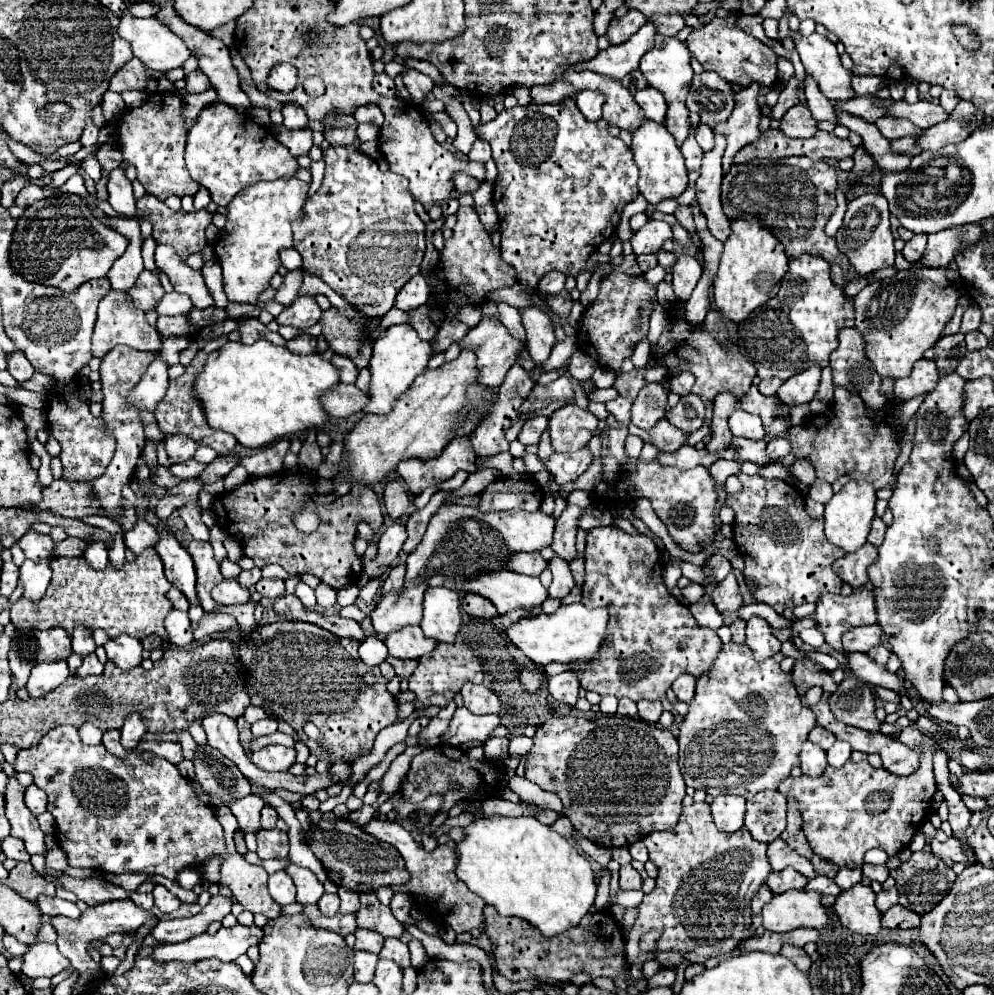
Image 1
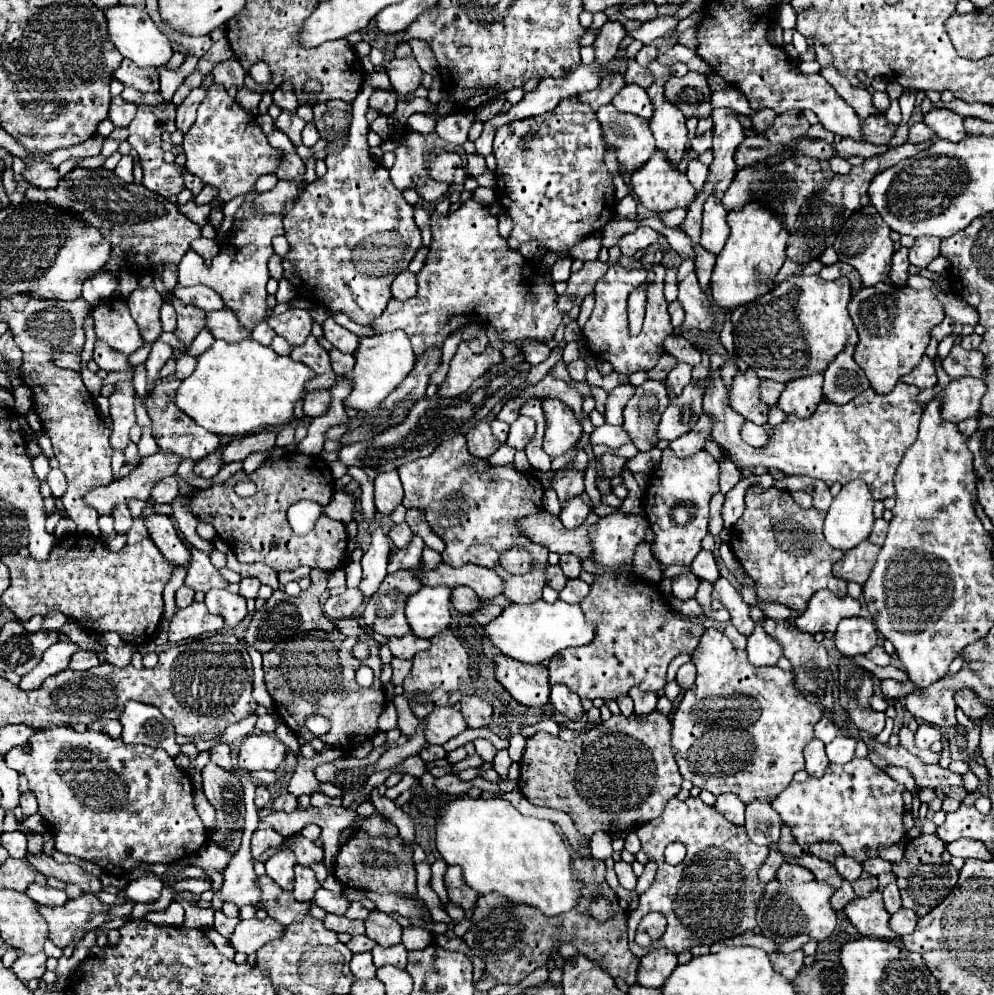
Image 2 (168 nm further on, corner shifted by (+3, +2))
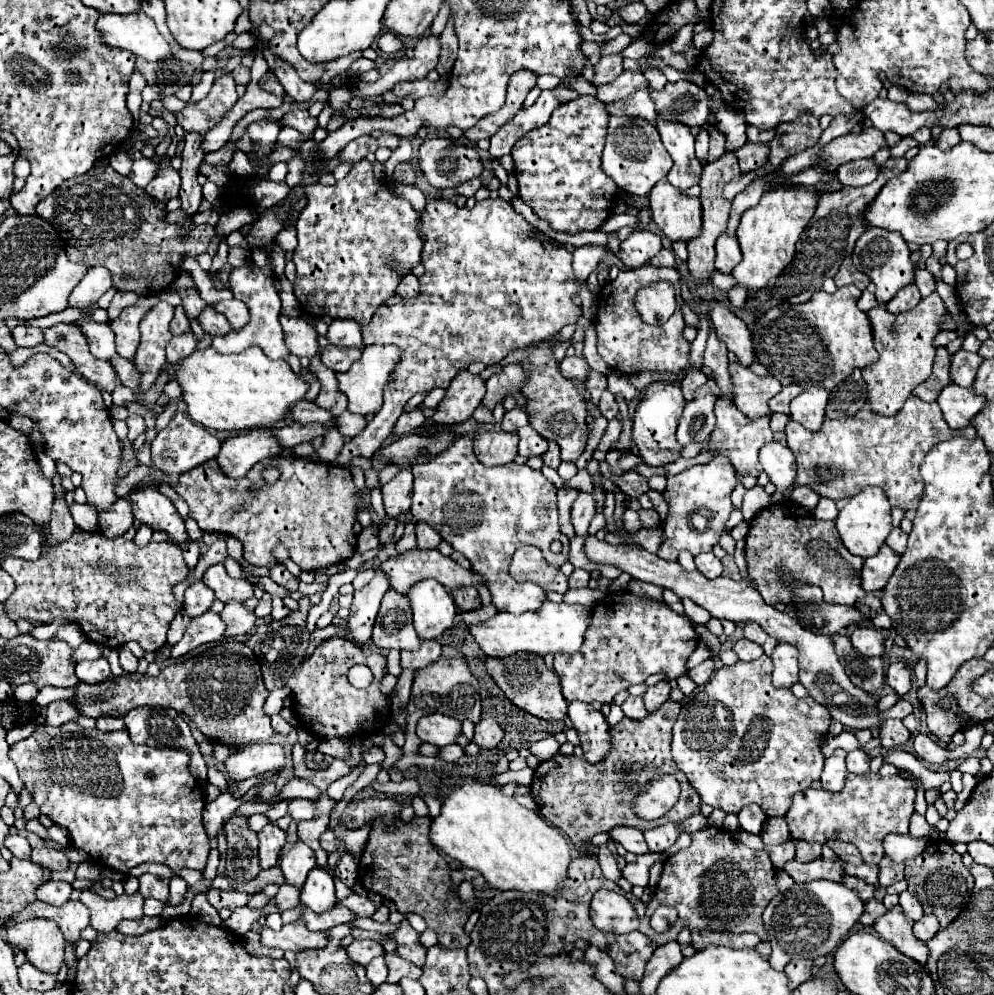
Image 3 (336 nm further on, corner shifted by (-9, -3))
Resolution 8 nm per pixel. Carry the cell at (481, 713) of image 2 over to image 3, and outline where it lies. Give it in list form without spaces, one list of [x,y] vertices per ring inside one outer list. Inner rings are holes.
[[[481,719],[475,725],[475,737],[473,743],[477,743],[481,749],[495,749],[503,739],[503,729],[497,725],[495,719]]]

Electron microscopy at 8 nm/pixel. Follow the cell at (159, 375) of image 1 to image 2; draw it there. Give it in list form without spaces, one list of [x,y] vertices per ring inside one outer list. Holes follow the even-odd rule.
[[[155,342],[151,352],[149,352],[149,358],[145,362],[145,368],[147,368],[147,384],[155,384],[159,380],[159,370],[161,366],[173,356],[173,348],[163,344],[163,342]]]

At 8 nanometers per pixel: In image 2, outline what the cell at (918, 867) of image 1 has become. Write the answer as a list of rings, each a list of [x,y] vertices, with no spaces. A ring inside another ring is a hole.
[[[921,834],[915,840],[909,840],[905,846],[903,860],[893,864],[893,874],[897,876],[897,886],[901,892],[903,908],[911,908],[917,916],[925,916],[931,908],[935,908],[957,884],[959,872],[941,860],[941,852],[945,850],[945,842],[937,838],[937,834]]]

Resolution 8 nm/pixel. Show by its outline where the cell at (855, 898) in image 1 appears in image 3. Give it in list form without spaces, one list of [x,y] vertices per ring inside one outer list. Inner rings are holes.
[[[899,905],[893,907],[893,909],[889,909],[883,917],[879,917],[873,927],[875,927],[875,931],[879,933],[881,939],[889,941],[901,953],[905,953],[907,957],[915,959],[921,965],[927,963],[929,949],[927,949],[927,945],[923,941],[919,941],[913,935],[913,931],[911,931],[913,919],[905,917]]]

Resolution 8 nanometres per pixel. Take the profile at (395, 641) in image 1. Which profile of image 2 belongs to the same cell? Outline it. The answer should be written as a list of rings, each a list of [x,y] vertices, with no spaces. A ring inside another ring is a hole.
[[[407,634],[405,638],[389,638],[389,648],[391,654],[397,658],[413,658],[419,650],[427,650],[431,646],[429,640],[421,640],[415,634]]]

